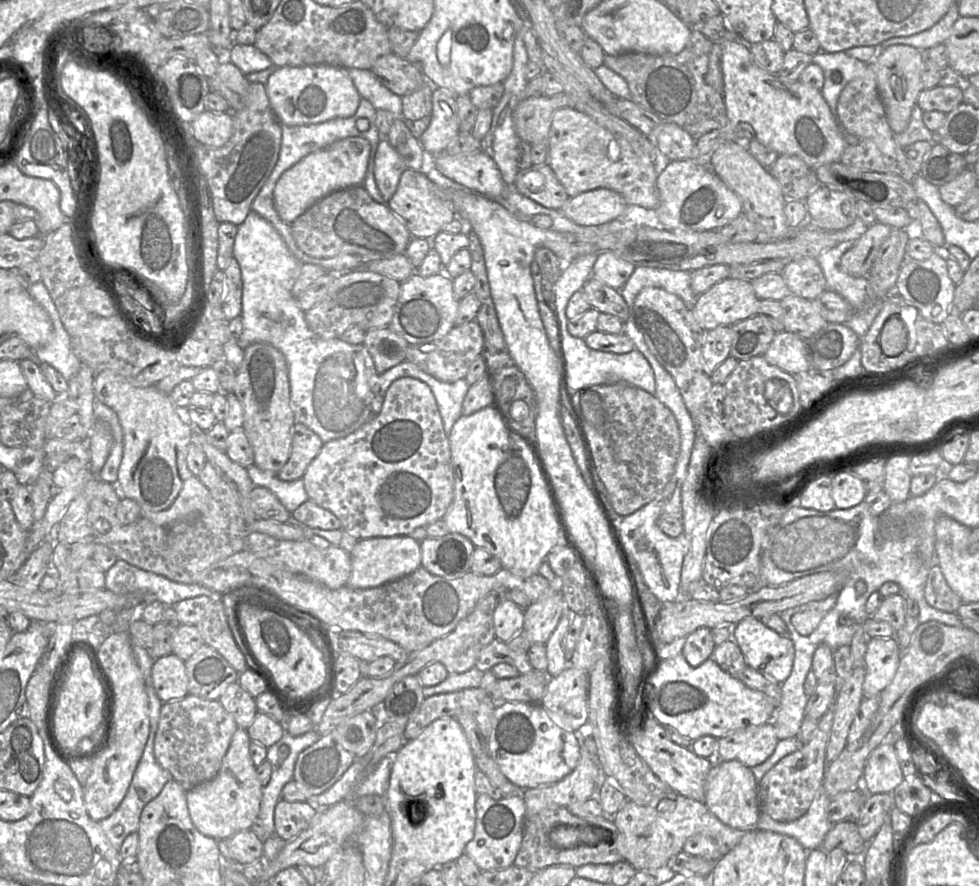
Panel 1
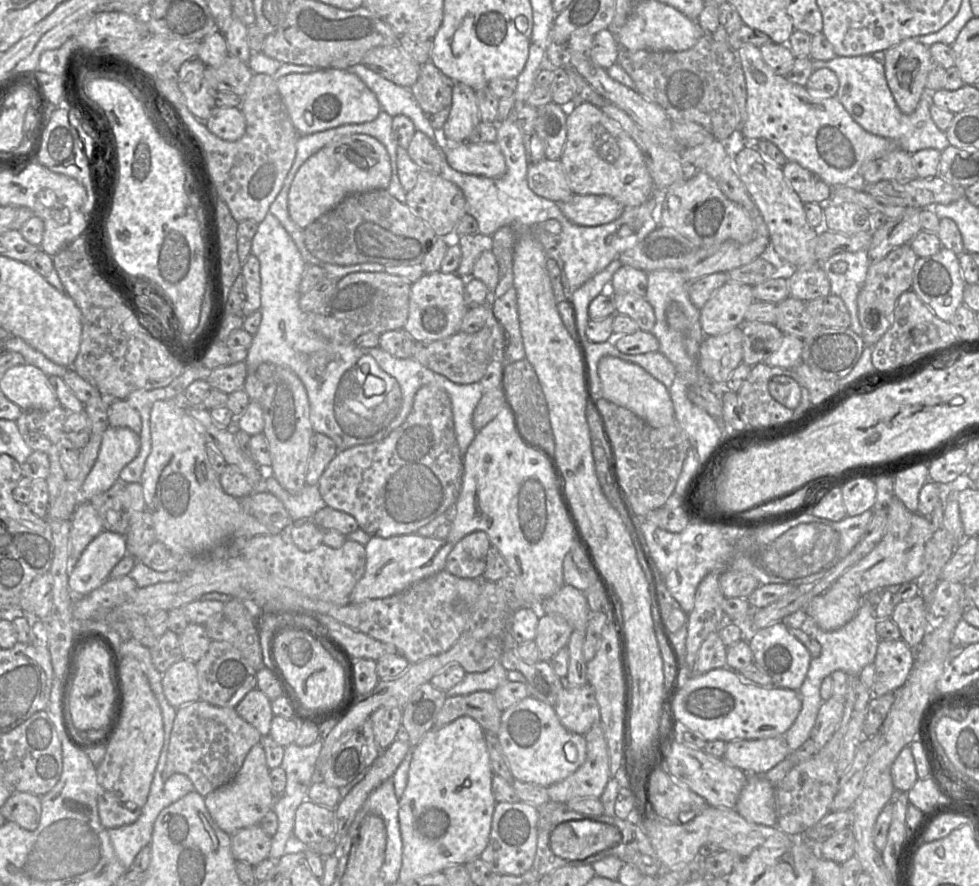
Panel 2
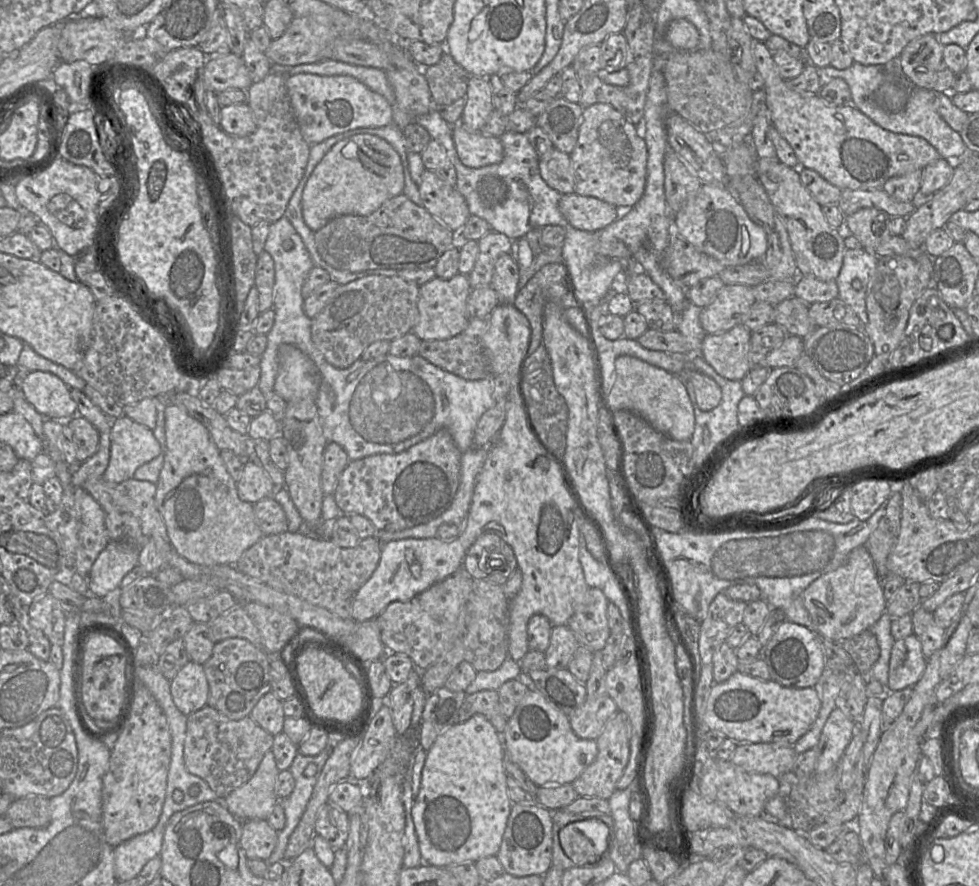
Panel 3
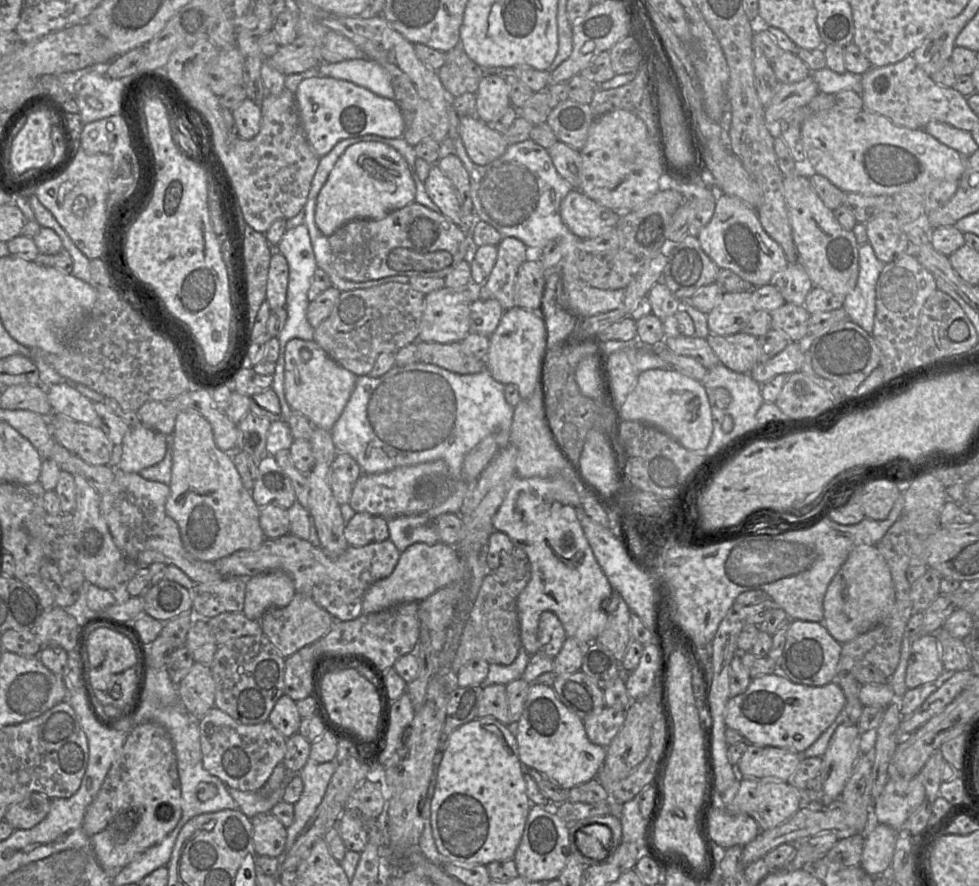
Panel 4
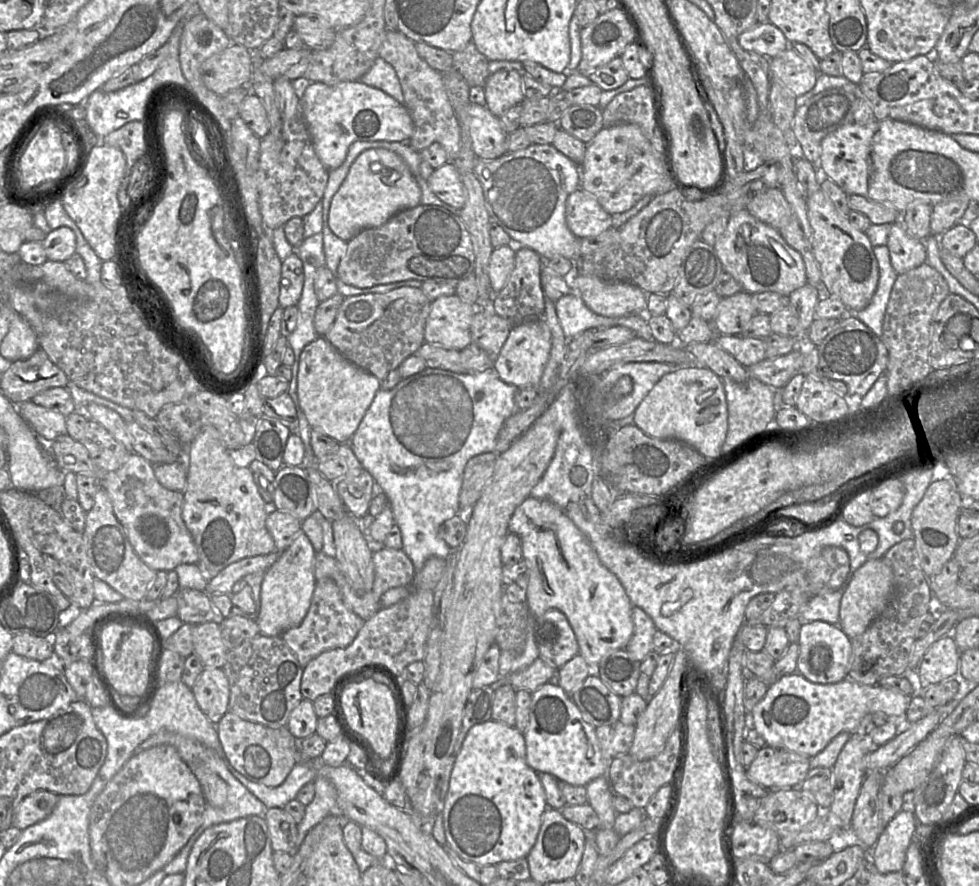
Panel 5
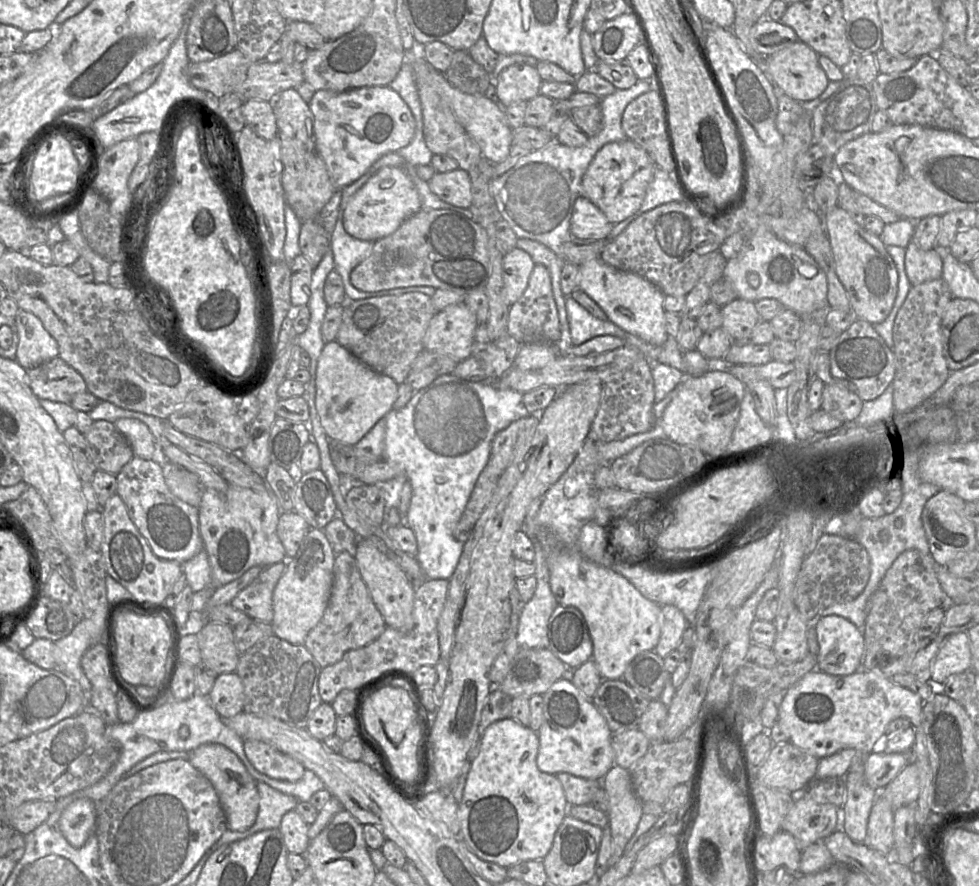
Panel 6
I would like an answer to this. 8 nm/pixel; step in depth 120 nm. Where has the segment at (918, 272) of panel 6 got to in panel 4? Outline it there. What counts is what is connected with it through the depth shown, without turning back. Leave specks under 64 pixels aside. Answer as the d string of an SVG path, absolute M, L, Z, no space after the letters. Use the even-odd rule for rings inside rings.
M879 215L865 225L868 243L884 264L906 252L909 240L900 228L897 216Z

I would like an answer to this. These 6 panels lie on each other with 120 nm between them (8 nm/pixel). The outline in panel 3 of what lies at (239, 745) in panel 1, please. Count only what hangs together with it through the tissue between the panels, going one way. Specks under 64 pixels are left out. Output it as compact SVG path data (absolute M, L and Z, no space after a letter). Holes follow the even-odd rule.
M272 751L266 752L254 775L222 800L239 820L267 820L279 801L276 781L279 774Z

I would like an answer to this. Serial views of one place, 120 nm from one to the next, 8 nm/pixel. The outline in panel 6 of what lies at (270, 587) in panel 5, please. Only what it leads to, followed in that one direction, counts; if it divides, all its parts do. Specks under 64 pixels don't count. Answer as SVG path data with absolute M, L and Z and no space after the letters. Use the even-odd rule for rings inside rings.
M311 528L297 554L288 558L287 569L273 593L275 636L295 645L304 645L308 633L319 623L327 608L333 585L336 554L323 529Z

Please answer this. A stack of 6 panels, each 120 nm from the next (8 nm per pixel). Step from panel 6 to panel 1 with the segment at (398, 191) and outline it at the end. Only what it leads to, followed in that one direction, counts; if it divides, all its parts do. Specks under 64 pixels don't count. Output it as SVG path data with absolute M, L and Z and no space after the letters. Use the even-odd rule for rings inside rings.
M362 136L338 140L312 152L287 169L276 182L273 199L278 215L289 225L316 201L343 188L362 185L368 169L371 144Z

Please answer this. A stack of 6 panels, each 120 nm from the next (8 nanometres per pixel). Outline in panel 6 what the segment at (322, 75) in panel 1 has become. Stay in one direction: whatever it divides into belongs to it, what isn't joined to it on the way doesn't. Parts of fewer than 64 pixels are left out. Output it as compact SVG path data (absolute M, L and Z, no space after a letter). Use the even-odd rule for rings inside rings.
M389 85L343 92L316 90L309 107L314 117L315 149L336 188L358 180L378 159L407 146L415 135L416 122L410 108Z

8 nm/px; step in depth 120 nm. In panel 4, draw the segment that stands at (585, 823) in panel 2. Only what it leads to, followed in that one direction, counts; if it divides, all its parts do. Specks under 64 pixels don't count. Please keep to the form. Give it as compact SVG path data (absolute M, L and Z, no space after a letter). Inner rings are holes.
M586 825L575 831L574 841L584 857L605 859L611 842L611 831L604 825Z

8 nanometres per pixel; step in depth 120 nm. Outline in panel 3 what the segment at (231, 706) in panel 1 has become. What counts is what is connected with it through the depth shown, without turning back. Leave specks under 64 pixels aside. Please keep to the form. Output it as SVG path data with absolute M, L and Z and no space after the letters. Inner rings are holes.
M270 691L257 702L250 717L271 735L280 734L286 718L283 711L283 701Z

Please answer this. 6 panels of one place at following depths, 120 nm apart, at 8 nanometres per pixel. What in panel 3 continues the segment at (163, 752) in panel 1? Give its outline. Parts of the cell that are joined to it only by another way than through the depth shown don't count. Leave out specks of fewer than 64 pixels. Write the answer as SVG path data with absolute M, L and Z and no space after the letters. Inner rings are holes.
M207 704L187 716L185 767L191 774L203 779L219 799L224 799L254 775L266 752L271 751L273 739L274 736L250 716L233 720Z

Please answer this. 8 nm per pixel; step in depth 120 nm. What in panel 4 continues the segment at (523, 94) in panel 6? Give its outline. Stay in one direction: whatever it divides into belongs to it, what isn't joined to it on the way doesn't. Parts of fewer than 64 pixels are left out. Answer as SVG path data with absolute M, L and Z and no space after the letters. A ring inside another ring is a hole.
M485 75L480 80L475 94L475 116L487 124L497 119L506 108L511 106L509 86L502 75Z

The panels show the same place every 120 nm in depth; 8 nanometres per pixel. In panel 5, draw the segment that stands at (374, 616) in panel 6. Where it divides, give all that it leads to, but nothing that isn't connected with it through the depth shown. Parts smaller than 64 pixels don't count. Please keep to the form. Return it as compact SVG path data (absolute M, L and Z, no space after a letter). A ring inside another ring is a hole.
M322 578L316 583L309 610L303 621L298 626L283 632L280 637L295 653L299 662L306 665L324 651L352 643L365 621L347 608L335 581L331 578Z

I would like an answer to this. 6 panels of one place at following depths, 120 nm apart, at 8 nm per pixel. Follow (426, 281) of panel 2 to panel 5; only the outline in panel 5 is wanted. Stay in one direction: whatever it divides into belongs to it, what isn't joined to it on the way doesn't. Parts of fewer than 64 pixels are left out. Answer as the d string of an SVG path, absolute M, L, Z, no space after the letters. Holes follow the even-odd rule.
M457 294L431 302L424 329L424 341L458 351L471 344L471 323L476 307Z

